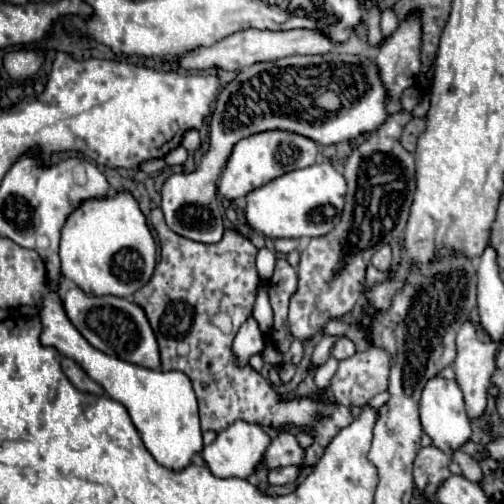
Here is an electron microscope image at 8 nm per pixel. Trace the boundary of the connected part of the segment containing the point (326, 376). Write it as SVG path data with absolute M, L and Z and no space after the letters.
M330 358L324 366L320 366L320 368L316 370L316 376L314 376L316 384L318 384L320 388L326 388L334 372L336 372L336 360L332 360L332 358Z

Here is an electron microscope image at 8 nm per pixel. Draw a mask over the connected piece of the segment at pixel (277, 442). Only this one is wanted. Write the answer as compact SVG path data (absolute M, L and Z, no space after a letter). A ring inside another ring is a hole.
M282 430L272 444L266 450L264 466L266 468L278 468L278 466L290 466L290 464L302 464L304 462L304 448L298 444L296 434Z

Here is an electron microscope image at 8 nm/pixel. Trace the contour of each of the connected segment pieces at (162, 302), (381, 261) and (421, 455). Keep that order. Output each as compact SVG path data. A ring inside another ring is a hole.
M152 208L150 222L160 240L160 262L150 282L134 294L134 302L146 312L146 318L154 328L160 346L162 370L178 370L190 378L200 404L202 430L222 432L236 420L272 426L278 430L294 426L298 430L306 430L314 438L312 446L306 450L304 466L316 464L330 440L354 420L350 408L332 404L326 396L284 400L250 364L238 366L232 352L232 340L240 324L252 314L252 304L260 284L254 262L258 252L256 246L236 230L226 230L222 240L216 244L188 240L166 226L160 208ZM220 312L230 316L232 334L224 334L212 324L212 318Z
M382 246L382 248L374 254L372 264L374 264L380 272L386 272L388 266L390 266L390 258L392 258L392 250L390 250L390 246Z
M436 446L422 448L414 460L414 484L418 490L426 496L434 496L436 486L440 486L440 482L450 474L448 464L450 458Z

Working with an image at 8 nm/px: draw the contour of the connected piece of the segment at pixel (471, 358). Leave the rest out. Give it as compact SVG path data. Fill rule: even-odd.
M468 320L468 322L460 328L460 332L458 332L456 346L458 346L458 354L456 354L456 360L454 360L454 370L456 370L456 382L458 382L460 390L464 392L466 414L468 414L470 420L480 420L480 418L484 416L484 410L486 410L490 378L492 378L494 368L496 368L498 344L484 344L482 340L478 340L474 324Z

